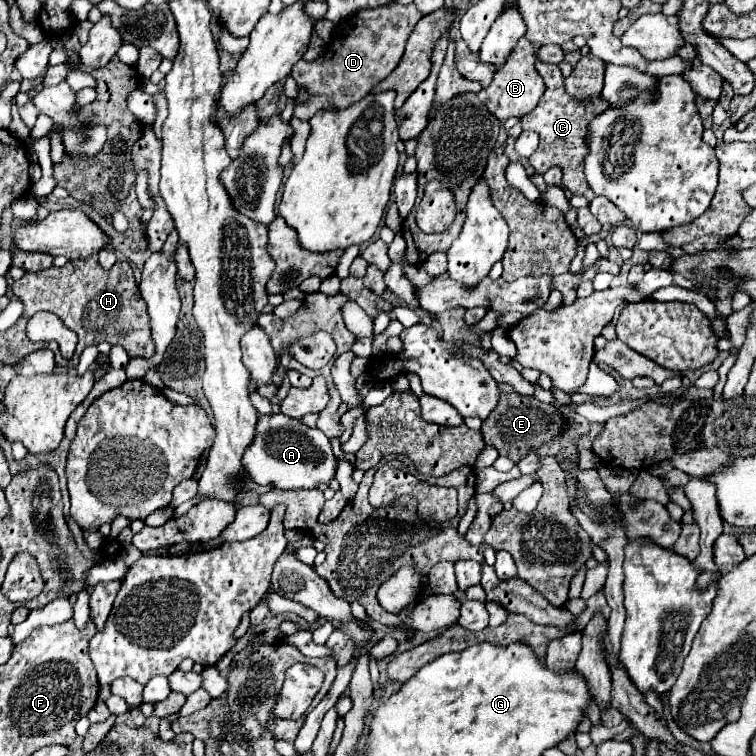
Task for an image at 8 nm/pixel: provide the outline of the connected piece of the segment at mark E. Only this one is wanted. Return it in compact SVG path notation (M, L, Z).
M500 385L498 405L488 415L488 419L482 421L482 429L480 429L486 445L494 447L500 455L518 463L530 449L538 449L542 443L560 435L562 429L564 429L564 419L560 415L560 407L564 403L566 405L570 403L570 395L566 395L558 389L552 389L552 391L556 395L556 403L554 405L544 405L538 399L520 397L516 391L508 389L508 385Z

